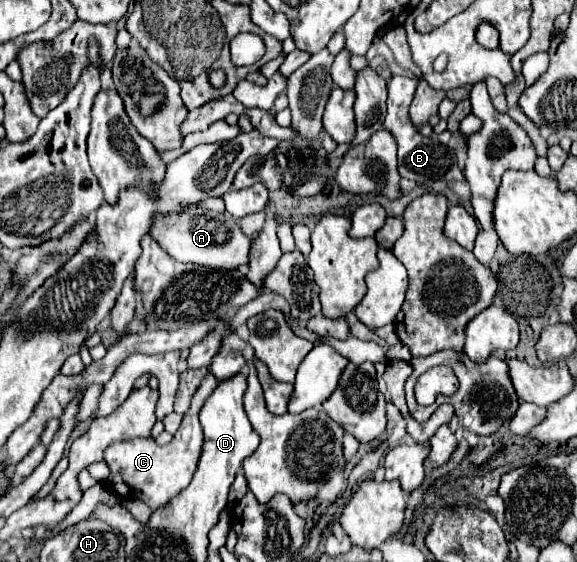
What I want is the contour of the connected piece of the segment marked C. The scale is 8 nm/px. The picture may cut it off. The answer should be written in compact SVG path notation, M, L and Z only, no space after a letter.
M207 374L197 392L191 398L191 406L183 416L183 422L179 430L175 432L173 440L167 446L157 446L153 438L137 438L133 442L115 442L115 446L109 446L105 452L105 462L111 468L109 476L109 486L123 498L135 498L143 500L149 508L159 510L165 508L181 490L185 490L191 482L191 476L197 468L197 462L201 458L201 448L203 448L203 430L199 422L199 410L209 398L209 394L217 388L217 378L213 374Z

